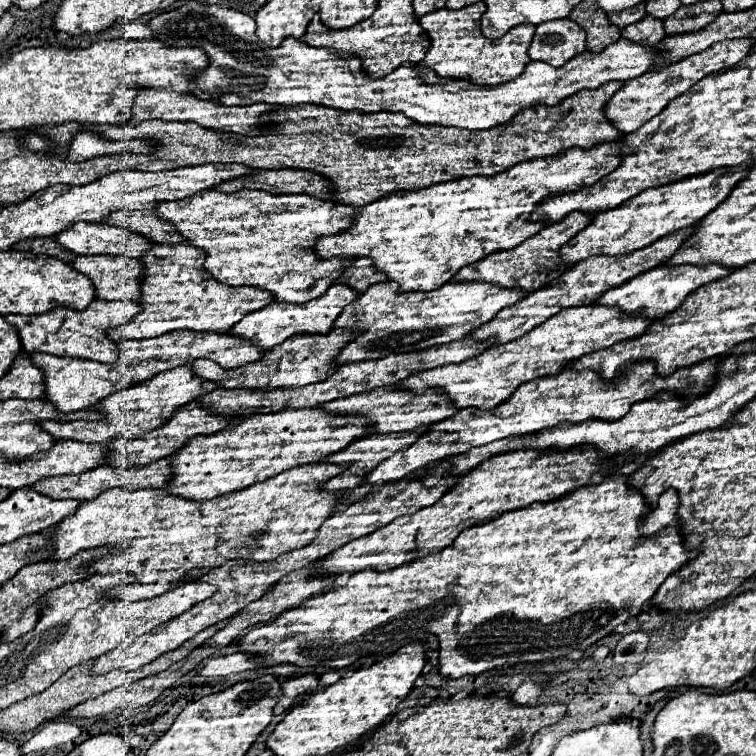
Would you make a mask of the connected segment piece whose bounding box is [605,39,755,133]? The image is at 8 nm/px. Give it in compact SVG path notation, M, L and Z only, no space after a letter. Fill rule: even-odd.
M733 39L733 41L721 41L711 45L709 49L689 55L677 63L665 65L665 67L653 67L649 69L649 73L643 73L641 77L635 77L633 81L623 83L621 91L617 91L609 105L605 107L605 115L615 121L615 127L621 129L621 133L631 133L637 131L643 123L647 123L649 119L653 119L657 113L661 113L667 103L671 103L673 99L677 99L679 95L683 95L685 91L689 91L699 79L703 79L709 73L717 73L717 71L725 71L731 69L733 65L737 65L747 53L751 53L755 41L753 39Z

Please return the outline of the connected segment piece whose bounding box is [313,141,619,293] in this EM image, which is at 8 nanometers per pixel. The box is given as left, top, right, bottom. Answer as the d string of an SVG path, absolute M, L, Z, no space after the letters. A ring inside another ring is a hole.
M615 141L601 143L589 151L573 147L553 157L523 161L493 177L469 177L437 183L421 191L391 193L365 205L349 229L319 237L313 249L323 259L367 257L377 271L399 285L401 293L433 291L451 281L461 267L489 253L513 249L513 245L535 235L543 223L529 223L529 215L541 199L593 185L617 165L619 151Z

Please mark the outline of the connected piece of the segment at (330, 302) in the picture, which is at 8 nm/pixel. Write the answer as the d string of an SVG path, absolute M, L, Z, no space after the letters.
M339 283L339 285L331 285L323 297L315 297L307 303L277 303L277 301L273 301L271 305L265 305L263 309L249 313L249 317L243 317L237 325L233 325L233 329L227 331L227 335L247 339L257 349L263 349L263 351L273 349L275 345L283 343L287 337L291 337L295 333L323 333L325 335L331 331L333 321L337 319L341 309L345 305L349 305L353 299L357 299L357 295L359 295L357 291Z

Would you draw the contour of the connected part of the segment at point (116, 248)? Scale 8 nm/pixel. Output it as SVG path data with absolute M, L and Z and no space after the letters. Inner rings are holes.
M73 223L55 235L57 243L75 255L125 255L139 257L151 247L151 241L117 225L107 223Z

